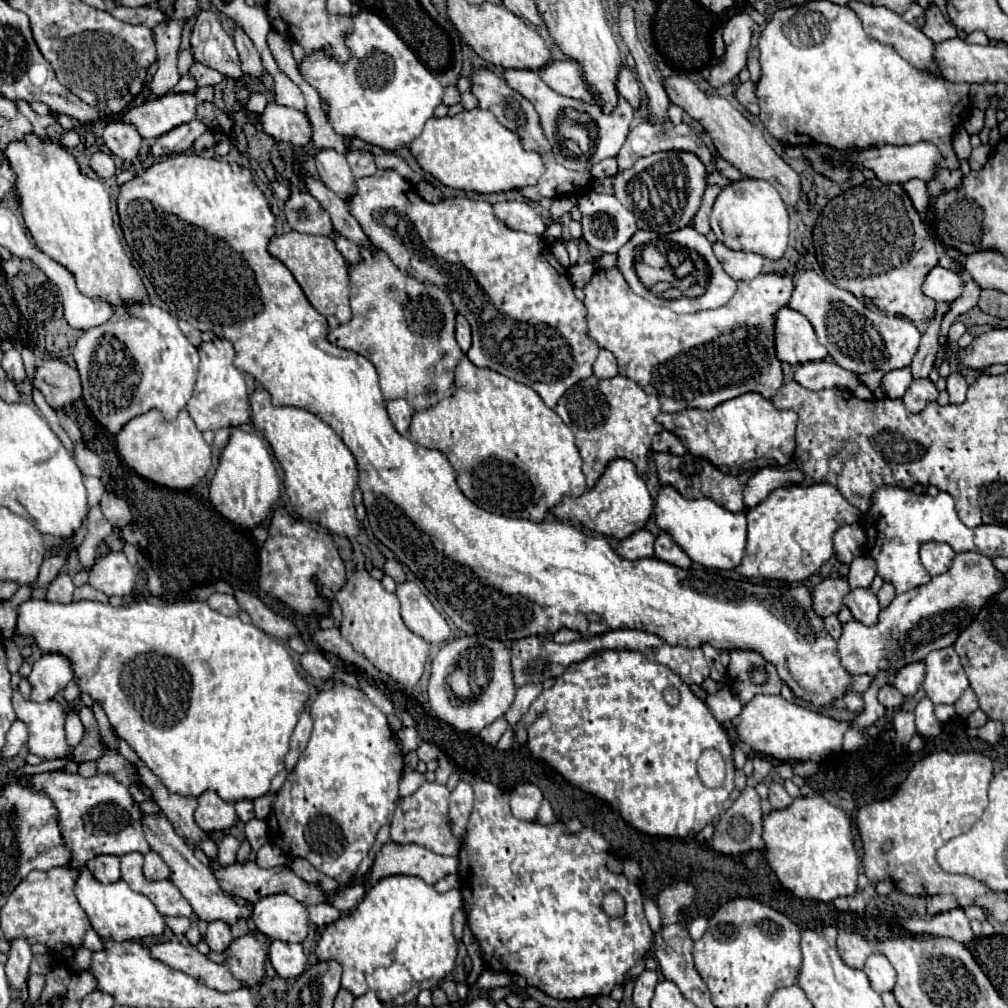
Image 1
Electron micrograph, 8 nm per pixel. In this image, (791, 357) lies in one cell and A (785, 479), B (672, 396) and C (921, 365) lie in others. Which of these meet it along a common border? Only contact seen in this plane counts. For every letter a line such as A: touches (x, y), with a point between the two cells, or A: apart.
A: apart
B: touches (773, 335)
C: apart

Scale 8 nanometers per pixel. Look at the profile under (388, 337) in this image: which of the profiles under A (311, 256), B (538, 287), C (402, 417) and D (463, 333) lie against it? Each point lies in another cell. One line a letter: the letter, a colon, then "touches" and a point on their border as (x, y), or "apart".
A: touches (349, 301)
B: touches (419, 280)
C: touches (404, 399)
D: touches (454, 335)

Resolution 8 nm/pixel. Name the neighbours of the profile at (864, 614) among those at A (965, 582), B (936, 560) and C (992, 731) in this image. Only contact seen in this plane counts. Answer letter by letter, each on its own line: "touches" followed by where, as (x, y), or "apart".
A: touches (869, 625)
B: apart
C: apart

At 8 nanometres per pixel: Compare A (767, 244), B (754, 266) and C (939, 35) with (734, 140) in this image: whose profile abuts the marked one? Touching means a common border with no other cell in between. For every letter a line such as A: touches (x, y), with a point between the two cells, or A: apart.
A: touches (773, 186)
B: apart
C: apart

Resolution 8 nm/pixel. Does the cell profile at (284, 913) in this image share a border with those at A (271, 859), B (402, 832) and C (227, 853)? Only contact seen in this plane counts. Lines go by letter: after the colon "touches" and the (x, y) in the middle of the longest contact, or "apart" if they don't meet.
A: apart
B: apart
C: apart

